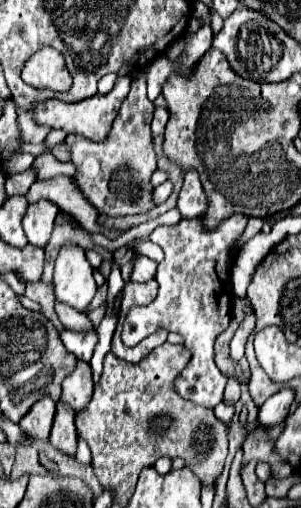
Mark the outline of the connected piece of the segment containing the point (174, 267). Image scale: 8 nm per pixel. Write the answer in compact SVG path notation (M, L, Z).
M231 215L215 231L203 231L199 219L181 219L177 225L159 225L151 233L151 241L161 245L165 259L157 267L159 295L153 305L133 307L123 325L123 339L134 347L157 329L175 331L183 337L183 345L191 351L191 361L183 375L175 379L175 391L197 405L215 407L223 399L227 377L213 361L215 337L229 327L231 321L231 269L237 257L237 241L247 225L247 215Z

